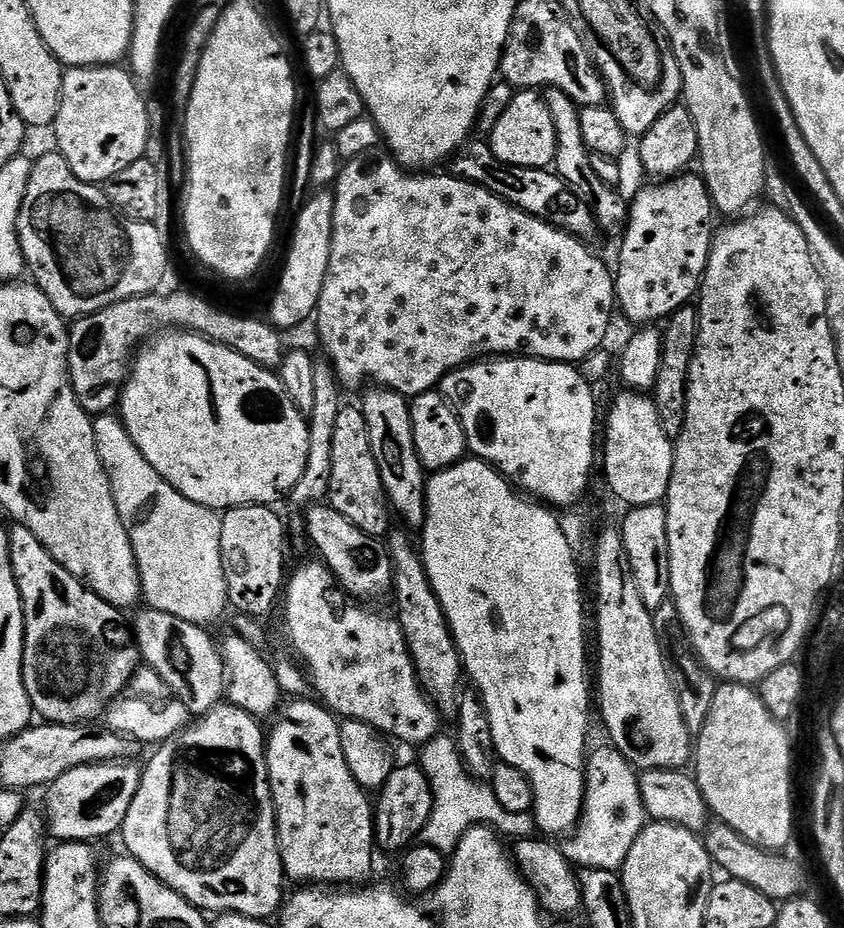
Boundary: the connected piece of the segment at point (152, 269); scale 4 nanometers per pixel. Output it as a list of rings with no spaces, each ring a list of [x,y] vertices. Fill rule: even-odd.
[[[51,151],[46,153],[45,156],[35,157],[32,173],[30,174],[30,182],[26,186],[26,194],[24,195],[22,210],[20,211],[18,226],[16,227],[16,232],[20,236],[20,245],[24,251],[24,262],[30,276],[32,272],[31,279],[40,285],[40,289],[46,294],[46,298],[50,298],[54,310],[58,310],[61,316],[65,318],[89,316],[111,304],[117,304],[123,300],[132,300],[135,296],[153,295],[163,275],[170,268],[168,248],[164,245],[163,234],[155,228],[157,225],[152,222],[144,223],[142,221],[122,219],[121,213],[108,200],[108,196],[103,187],[82,182],[82,178],[78,178],[74,174],[74,170],[70,170],[66,158],[61,156],[59,151]]]

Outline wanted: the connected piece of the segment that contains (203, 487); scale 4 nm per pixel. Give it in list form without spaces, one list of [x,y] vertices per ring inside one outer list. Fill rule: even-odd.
[[[187,330],[165,331],[139,349],[120,391],[118,415],[134,446],[142,450],[142,458],[158,470],[160,477],[190,498],[190,502],[213,510],[241,508],[247,504],[275,505],[275,500],[279,496],[287,497],[298,478],[302,478],[306,454],[310,454],[305,413],[296,409],[279,375]]]

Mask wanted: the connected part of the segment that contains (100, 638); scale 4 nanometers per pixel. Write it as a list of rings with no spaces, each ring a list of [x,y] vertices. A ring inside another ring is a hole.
[[[13,523],[8,529],[8,537],[10,538],[10,562],[16,568],[16,581],[18,582],[18,590],[22,598],[22,606],[24,607],[24,661],[22,662],[22,674],[26,682],[26,694],[30,694],[30,702],[32,703],[32,711],[41,721],[49,724],[84,724],[92,722],[96,715],[103,713],[113,700],[121,695],[120,692],[129,687],[132,675],[135,674],[136,668],[142,664],[140,658],[140,649],[134,643],[134,632],[131,627],[124,625],[121,609],[108,604],[98,594],[94,594],[92,589],[79,580],[77,576],[71,576],[64,568],[64,565],[56,561],[45,548],[40,545],[38,538],[34,538],[34,534],[30,530],[26,530],[26,526]]]

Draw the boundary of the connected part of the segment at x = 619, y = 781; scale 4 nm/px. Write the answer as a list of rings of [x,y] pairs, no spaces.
[[[600,748],[585,763],[584,815],[576,833],[563,843],[564,857],[582,868],[619,871],[647,820],[635,769],[616,749]]]

